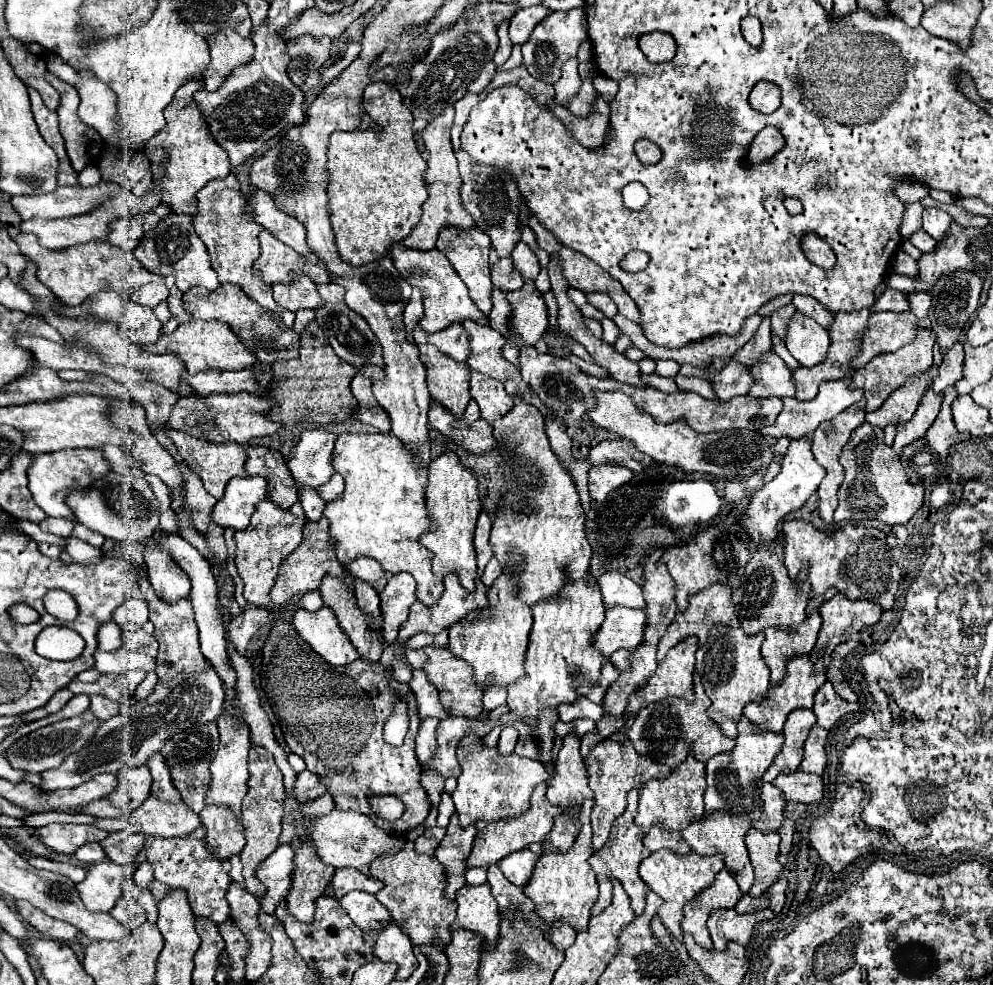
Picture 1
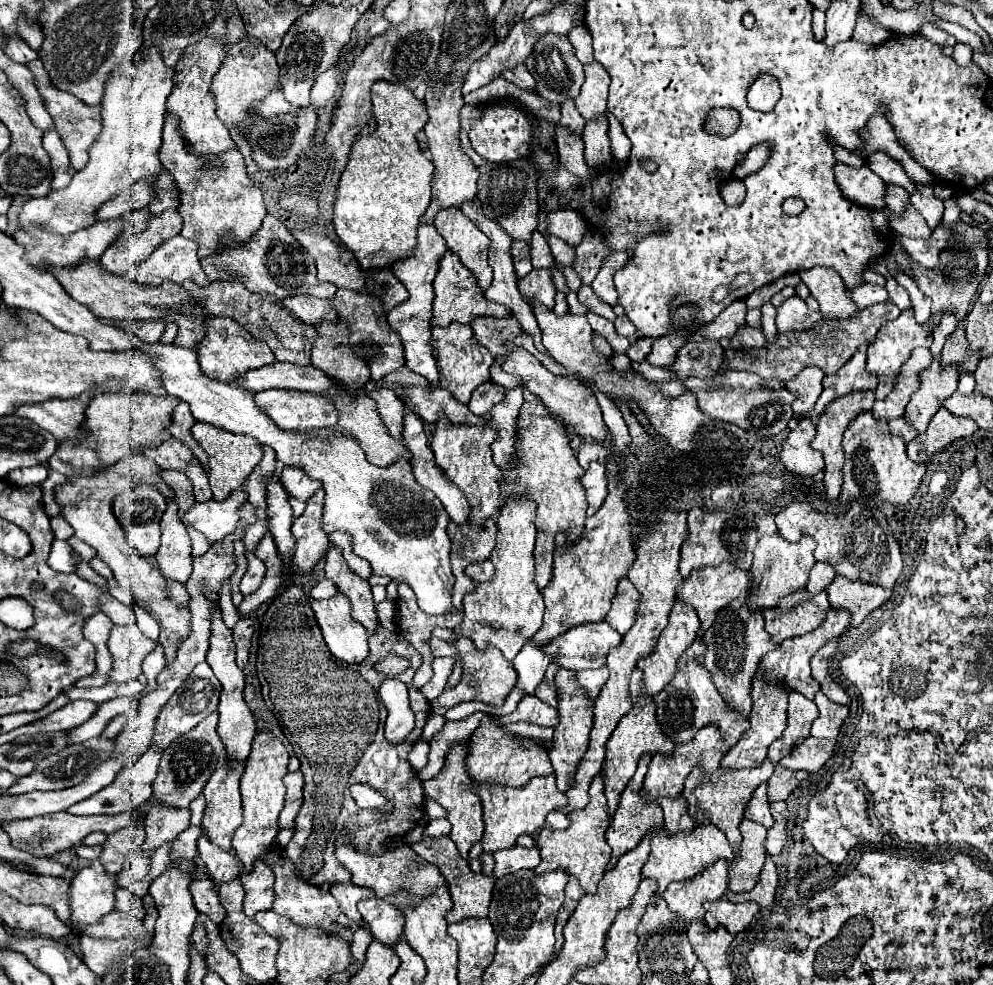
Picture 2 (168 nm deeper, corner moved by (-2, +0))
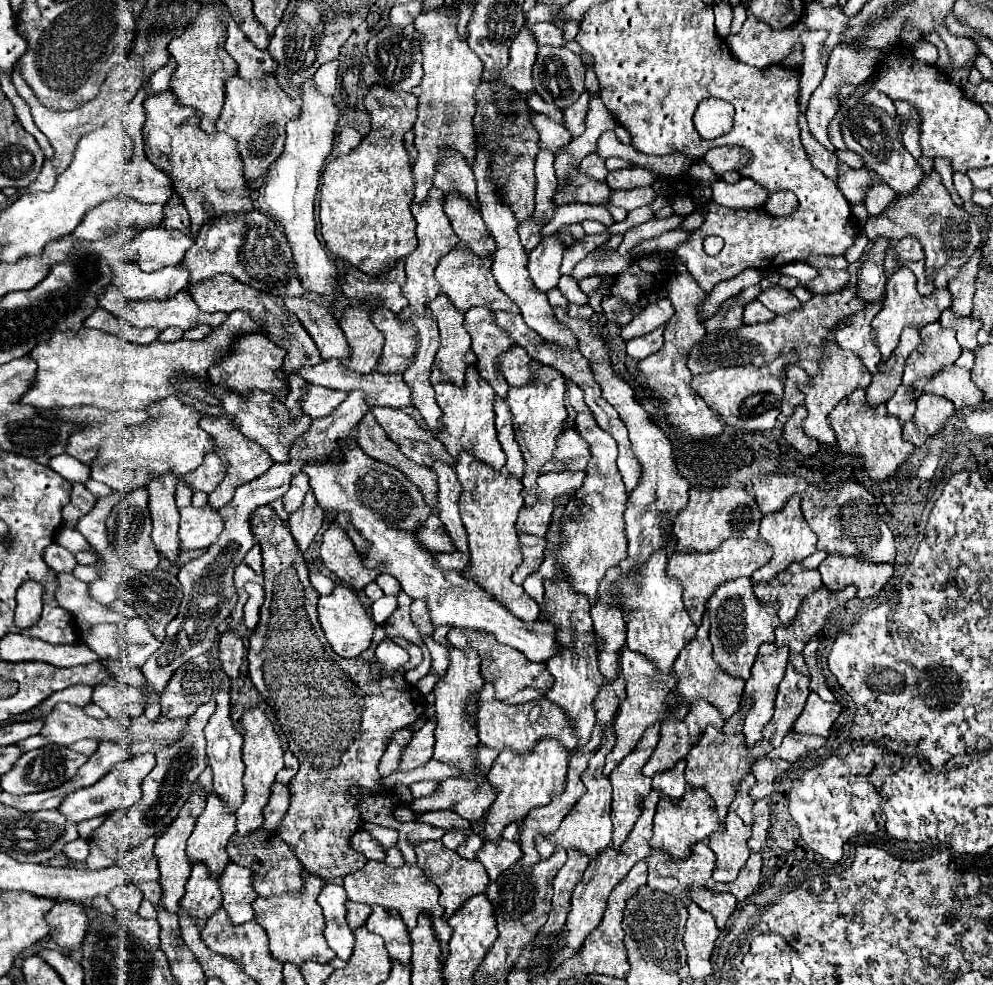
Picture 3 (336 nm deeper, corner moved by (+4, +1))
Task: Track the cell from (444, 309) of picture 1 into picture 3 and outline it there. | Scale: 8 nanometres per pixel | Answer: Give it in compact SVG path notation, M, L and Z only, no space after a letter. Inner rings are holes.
M455 248L447 256L441 258L441 262L435 268L435 278L441 284L441 292L447 294L461 312L467 312L473 306L485 306L493 312L499 312L499 310L519 312L519 306L513 300L509 300L509 296L505 296L501 292L501 288L497 286L493 274L491 274L491 264L493 264L493 254L487 254L485 258L481 258L481 256L473 254L471 250Z

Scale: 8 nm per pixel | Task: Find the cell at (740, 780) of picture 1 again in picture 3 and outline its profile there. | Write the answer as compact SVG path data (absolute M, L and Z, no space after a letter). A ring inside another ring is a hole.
M765 642L759 646L759 654L757 660L751 668L751 678L745 682L745 696L751 698L751 708L745 714L745 724L743 724L743 734L747 740L747 746L751 748L755 742L761 740L761 730L763 726L771 720L773 716L773 702L775 702L775 694L777 694L777 686L785 674L785 664L787 664L787 650L785 648L777 648L775 642Z

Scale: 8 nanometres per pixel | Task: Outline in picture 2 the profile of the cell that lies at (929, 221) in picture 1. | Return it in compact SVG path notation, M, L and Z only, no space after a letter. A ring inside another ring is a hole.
M919 185L919 189L911 195L911 203L925 217L925 221L927 221L927 225L931 229L935 229L941 223L943 201L939 201L933 195L933 187L931 185Z

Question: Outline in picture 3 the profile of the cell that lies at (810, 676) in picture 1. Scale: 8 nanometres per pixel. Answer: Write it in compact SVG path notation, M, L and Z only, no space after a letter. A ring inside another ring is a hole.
M821 586L813 590L809 598L805 598L805 602L801 604L801 610L797 612L797 618L793 618L793 624L777 626L775 644L789 648L789 662L801 674L809 676L801 654L805 642L809 642L811 636L815 636L823 628L833 608L843 606L853 596L857 596L857 586L847 586L845 590L837 590L837 592L829 592L827 586Z

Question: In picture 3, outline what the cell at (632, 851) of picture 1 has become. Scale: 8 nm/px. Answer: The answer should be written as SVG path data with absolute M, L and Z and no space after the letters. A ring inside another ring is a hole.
M659 722L655 726L649 726L649 730L645 730L641 742L637 742L635 750L631 750L631 754L613 768L613 774L609 774L609 780L613 784L613 812L611 812L611 820L613 820L613 848L615 850L621 848L621 844L625 842L627 834L631 832L635 820L639 818L643 796L651 792L651 778L643 776L641 768L645 766L645 762L649 760L649 756L653 754L655 746L659 742L659 726L661 726Z

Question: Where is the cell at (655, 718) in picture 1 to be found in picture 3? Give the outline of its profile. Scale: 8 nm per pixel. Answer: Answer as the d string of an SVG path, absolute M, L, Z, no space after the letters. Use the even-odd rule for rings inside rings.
M703 616L703 624L697 628L693 640L689 642L689 646L685 646L685 650L681 650L679 658L673 664L673 670L679 676L679 682L675 686L675 690L667 696L665 706L669 708L671 714L675 714L677 718L685 718L685 714L691 708L691 702L695 698L705 698L707 702L711 702L713 706L717 706L721 710L721 714L727 718L731 718L741 702L743 696L743 686L741 686L741 678L733 678L729 674L725 674L725 670L721 670L721 666L715 662L713 658L713 646L709 642L709 616Z

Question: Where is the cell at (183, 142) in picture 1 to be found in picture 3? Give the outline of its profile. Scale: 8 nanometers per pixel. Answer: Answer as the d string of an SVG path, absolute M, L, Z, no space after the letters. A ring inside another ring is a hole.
M201 4L199 14L189 22L185 32L181 36L173 38L173 42L169 42L169 54L177 60L177 70L175 70L173 80L171 80L171 90L177 94L181 106L191 106L191 108L195 108L195 110L199 110L203 114L201 128L207 134L215 132L215 122L217 122L217 118L221 114L221 106L225 102L225 82L237 74L237 62L223 48L223 44L227 40L227 22L225 20L227 18L223 14L223 6Z

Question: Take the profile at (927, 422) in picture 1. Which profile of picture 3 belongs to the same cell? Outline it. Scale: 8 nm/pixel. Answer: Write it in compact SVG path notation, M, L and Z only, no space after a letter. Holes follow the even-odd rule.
M939 322L921 328L921 346L905 362L903 384L915 388L919 394L927 378L933 378L941 368L953 364L961 354L955 340L955 330L945 330Z

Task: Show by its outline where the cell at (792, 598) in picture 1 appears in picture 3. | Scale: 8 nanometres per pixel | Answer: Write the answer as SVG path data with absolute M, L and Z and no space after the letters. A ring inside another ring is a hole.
M793 494L789 498L789 502L777 512L777 514L765 514L761 520L761 530L759 536L773 548L773 558L759 570L753 572L755 580L763 580L769 582L771 578L775 578L781 570L785 570L789 564L793 562L801 562L807 556L811 556L815 552L815 544L817 544L817 536L813 534L813 530L807 526L803 514L791 514L791 512L801 512L801 494Z

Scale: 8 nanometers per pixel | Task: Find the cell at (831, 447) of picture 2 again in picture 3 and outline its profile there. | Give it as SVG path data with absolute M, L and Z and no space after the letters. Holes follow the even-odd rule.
M833 340L833 346L829 346L829 362L821 362L821 374L811 376L811 382L801 386L803 394L805 394L805 406L809 410L805 422L803 422L803 430L807 436L817 438L821 444L827 446L835 446L835 434L833 428L829 426L829 412L839 404L839 400L845 398L845 394L851 394L855 388L867 388L871 382L871 374L869 370L865 370L861 358L857 358L853 352L849 350L841 350L837 346L837 340Z

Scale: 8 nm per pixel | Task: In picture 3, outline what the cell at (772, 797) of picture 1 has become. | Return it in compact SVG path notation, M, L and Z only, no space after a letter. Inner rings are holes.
M747 774L745 778L741 778L741 782L737 784L737 796L735 796L735 800L731 802L731 806L729 806L729 810L733 810L745 824L749 824L751 826L751 822L753 822L753 814L751 814L751 810L753 810L753 800L749 798L749 790L751 790L751 786L755 784L755 778L753 778L753 774Z

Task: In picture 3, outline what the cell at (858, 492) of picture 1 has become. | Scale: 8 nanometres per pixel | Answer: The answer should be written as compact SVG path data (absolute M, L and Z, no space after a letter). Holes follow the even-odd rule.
M857 388L853 394L845 396L829 414L829 422L835 430L839 448L847 454L857 454L863 460L863 468L869 472L873 480L891 478L897 468L913 454L915 446L901 438L901 422L899 418L891 418L887 414L887 406L881 404L871 408L865 402L865 390Z

